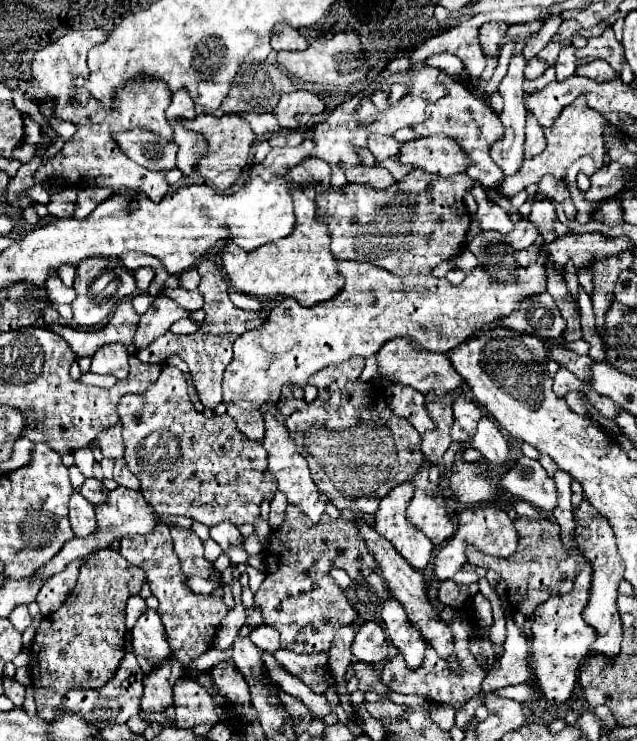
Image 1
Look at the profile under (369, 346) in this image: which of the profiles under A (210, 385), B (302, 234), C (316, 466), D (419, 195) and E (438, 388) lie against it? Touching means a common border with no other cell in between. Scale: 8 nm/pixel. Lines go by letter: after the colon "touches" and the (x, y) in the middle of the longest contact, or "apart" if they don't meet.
A: touches (232, 357)
B: touches (340, 274)
C: touches (333, 364)
D: touches (383, 268)
E: touches (411, 344)

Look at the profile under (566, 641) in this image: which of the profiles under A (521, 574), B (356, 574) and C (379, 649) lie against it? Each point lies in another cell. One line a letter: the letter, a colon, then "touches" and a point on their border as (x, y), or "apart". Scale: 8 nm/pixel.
A: touches (576, 577)
B: apart
C: apart

